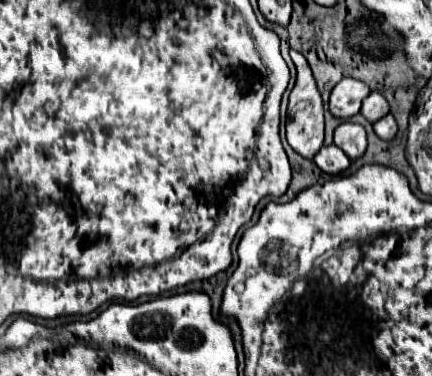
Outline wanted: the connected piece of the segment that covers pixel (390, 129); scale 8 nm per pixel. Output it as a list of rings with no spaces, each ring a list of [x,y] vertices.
[[[386,114],[382,120],[374,122],[372,126],[374,126],[374,132],[376,132],[382,140],[392,140],[392,138],[396,136],[396,130],[398,130],[396,120],[394,120],[390,114]]]

